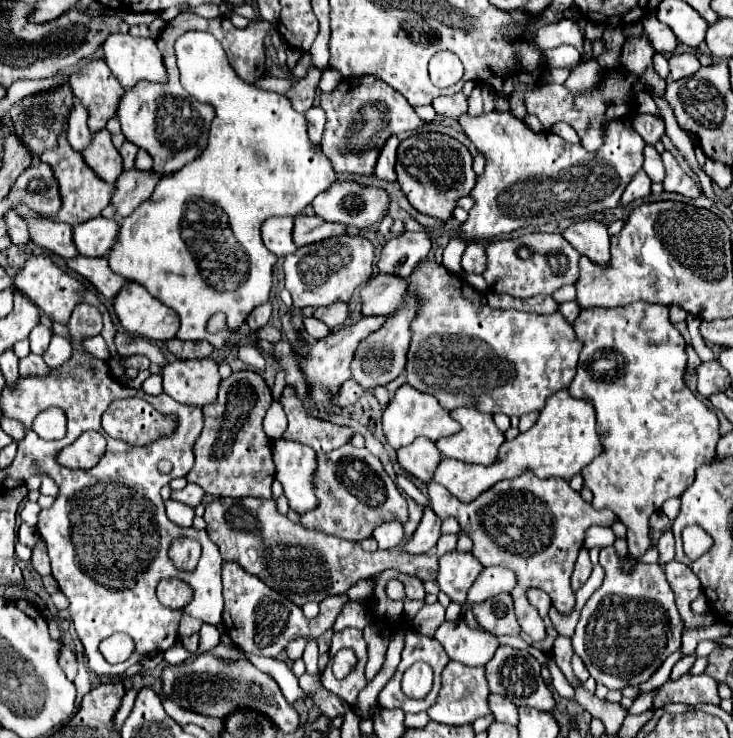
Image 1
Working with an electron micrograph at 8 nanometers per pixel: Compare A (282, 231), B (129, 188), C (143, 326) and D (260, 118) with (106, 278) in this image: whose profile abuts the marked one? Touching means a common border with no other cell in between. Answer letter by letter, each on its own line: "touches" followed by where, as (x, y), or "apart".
A: apart
B: apart
C: touches (120, 290)
D: touches (113, 270)

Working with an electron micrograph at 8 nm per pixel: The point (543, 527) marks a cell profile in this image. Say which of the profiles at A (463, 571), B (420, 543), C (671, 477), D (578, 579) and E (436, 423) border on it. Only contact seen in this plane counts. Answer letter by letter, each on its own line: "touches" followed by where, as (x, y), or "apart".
A: touches (477, 559)
B: touches (434, 512)
C: touches (604, 508)
D: touches (572, 571)
E: apart

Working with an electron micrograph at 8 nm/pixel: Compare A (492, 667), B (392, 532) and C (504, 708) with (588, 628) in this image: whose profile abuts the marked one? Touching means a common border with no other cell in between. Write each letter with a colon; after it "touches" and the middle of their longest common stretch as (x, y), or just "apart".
A: apart
B: apart
C: apart

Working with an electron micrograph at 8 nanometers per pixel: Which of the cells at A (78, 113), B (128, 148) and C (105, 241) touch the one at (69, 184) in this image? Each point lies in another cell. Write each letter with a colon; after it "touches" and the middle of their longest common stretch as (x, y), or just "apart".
A: touches (70, 144)
B: apart
C: touches (86, 220)

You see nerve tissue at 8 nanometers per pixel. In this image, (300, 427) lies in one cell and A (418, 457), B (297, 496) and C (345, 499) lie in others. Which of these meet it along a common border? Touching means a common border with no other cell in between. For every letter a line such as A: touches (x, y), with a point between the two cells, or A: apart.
A: apart
B: touches (300, 443)
C: touches (333, 449)

